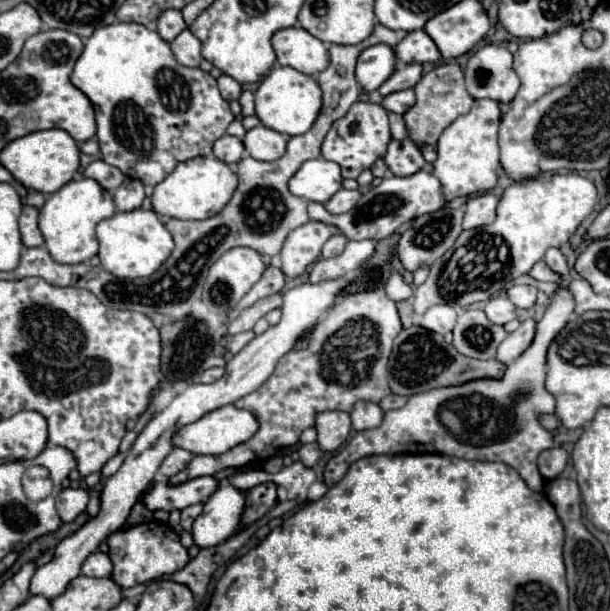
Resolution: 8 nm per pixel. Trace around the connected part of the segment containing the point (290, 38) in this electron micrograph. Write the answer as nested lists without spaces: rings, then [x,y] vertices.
[[[298,26],[278,30],[272,36],[272,48],[282,66],[296,68],[302,74],[320,74],[330,64],[324,44]]]

